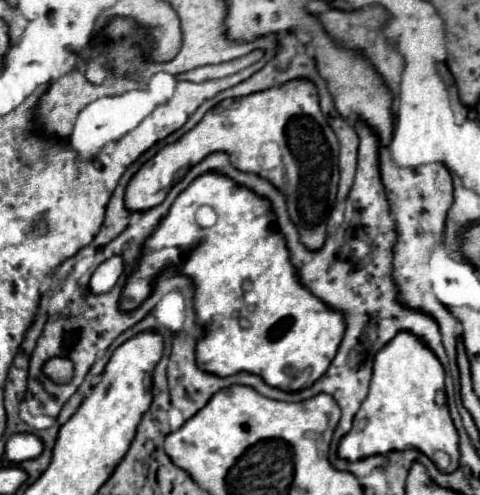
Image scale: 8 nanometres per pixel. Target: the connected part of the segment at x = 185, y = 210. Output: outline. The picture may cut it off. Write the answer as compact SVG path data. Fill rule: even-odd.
M203 174L203 178L195 178L195 182L191 182L191 186L187 186L187 190L175 198L171 204L171 214L167 212L155 232L145 240L139 262L121 290L119 310L131 312L139 308L153 292L157 278L165 270L175 268L179 274L191 278L195 288L195 318L205 332L195 346L199 370L215 376L249 372L261 376L265 384L289 392L313 386L327 372L331 360L337 354L339 338L343 338L343 314L327 310L319 298L307 294L307 290L299 286L299 278L295 278L295 270L291 270L291 262L287 262L283 238L279 238L279 232L273 224L275 218L271 218L267 202L251 194L251 190L243 186L235 188L235 184L221 174ZM203 204L217 212L217 222L211 228L201 228L195 222L195 212Z

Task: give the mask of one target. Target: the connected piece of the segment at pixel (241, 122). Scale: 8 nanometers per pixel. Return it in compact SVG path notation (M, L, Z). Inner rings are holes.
M287 82L287 86L263 90L249 94L247 98L239 100L223 100L215 108L211 108L203 120L183 134L177 142L167 144L163 150L159 150L149 162L145 162L139 172L131 178L125 190L125 206L129 212L145 212L161 204L167 196L167 192L177 184L183 176L179 172L183 168L199 164L203 158L207 158L213 152L225 152L231 156L231 164L241 170L241 172L251 172L257 174L259 178L269 180L279 192L285 194L285 204L287 212L299 232L299 242L307 250L319 250L327 238L327 218L331 214L331 208L335 204L335 194L337 194L337 182L339 182L339 168L337 168L337 158L339 158L339 144L337 138L327 124L325 116L321 114L319 108L319 98L317 98L317 88L311 82Z

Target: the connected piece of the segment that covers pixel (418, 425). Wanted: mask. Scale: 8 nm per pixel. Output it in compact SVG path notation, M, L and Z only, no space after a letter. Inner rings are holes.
M399 332L385 348L375 354L373 378L369 394L353 418L353 428L339 444L339 458L357 462L369 456L403 450L407 446L435 458L435 452L445 452L451 460L433 460L439 470L449 474L459 466L459 438L447 410L443 392L445 372L431 350L411 332Z

